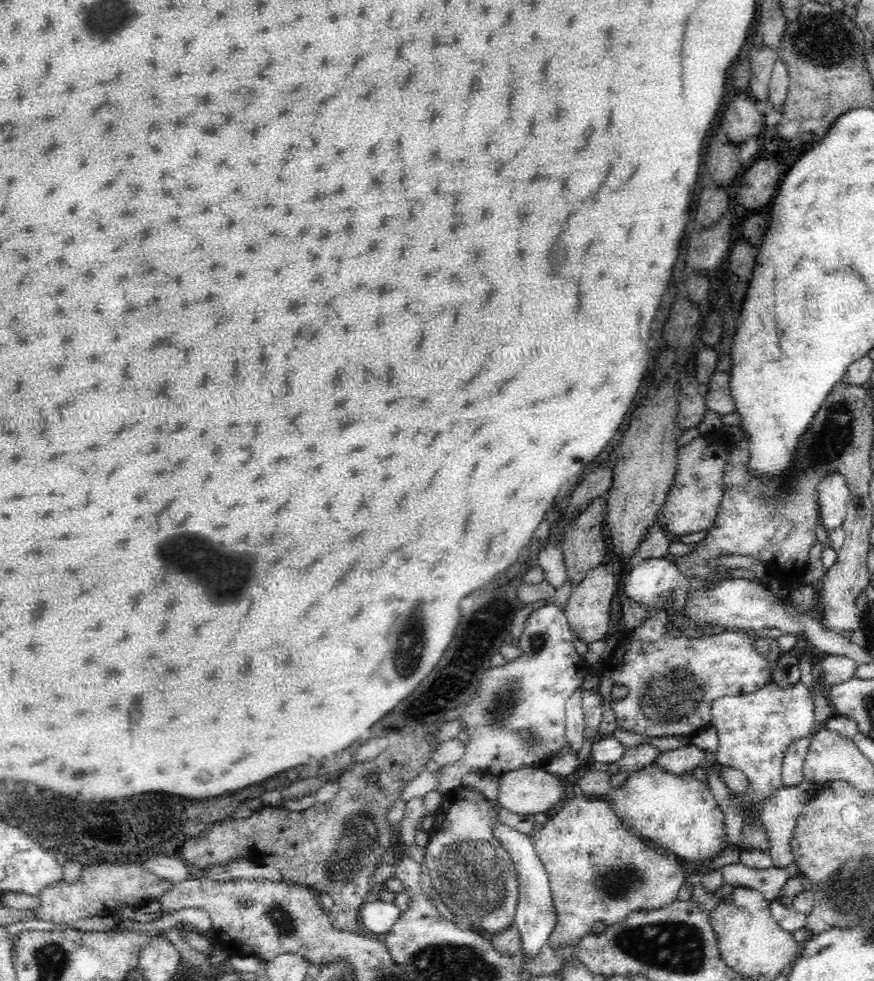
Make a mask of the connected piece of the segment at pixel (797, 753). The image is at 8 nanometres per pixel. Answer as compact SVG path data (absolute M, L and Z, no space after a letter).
M800 736L792 738L790 744L784 748L784 758L782 758L782 786L794 786L806 780L804 776L804 758L810 750L812 738Z

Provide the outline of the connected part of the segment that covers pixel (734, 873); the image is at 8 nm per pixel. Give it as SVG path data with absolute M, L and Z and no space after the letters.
M728 864L722 870L724 884L734 886L734 888L750 888L756 892L762 892L770 902L774 902L780 896L782 886L796 874L796 868L766 868L766 870L756 870L748 868L746 864Z

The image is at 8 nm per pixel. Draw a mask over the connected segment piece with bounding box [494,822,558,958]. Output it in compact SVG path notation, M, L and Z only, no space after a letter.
M504 822L496 824L494 832L496 832L496 838L508 848L508 852L512 854L512 858L516 862L516 872L518 872L518 882L520 882L520 898L518 898L518 906L516 906L516 928L522 934L520 952L526 958L534 958L540 952L540 948L548 944L548 938L552 936L552 932L556 930L556 924L558 924L558 910L556 910L552 888L550 888L550 874L544 868L544 862L540 860L540 856L536 854L536 848L534 848L532 840L528 838L528 834L522 834L522 832L506 826Z

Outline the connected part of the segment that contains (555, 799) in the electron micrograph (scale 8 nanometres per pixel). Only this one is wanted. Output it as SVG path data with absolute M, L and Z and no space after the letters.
M524 766L500 776L498 804L514 814L538 814L564 802L564 784L542 766Z

